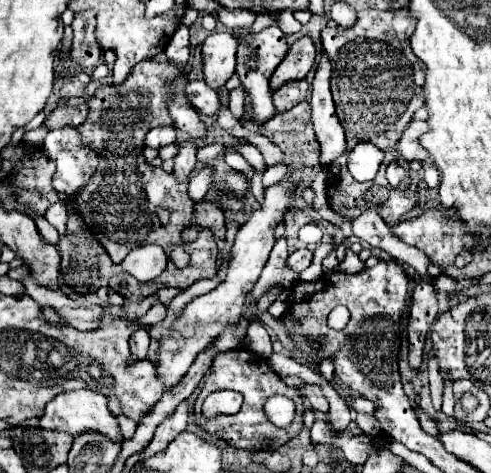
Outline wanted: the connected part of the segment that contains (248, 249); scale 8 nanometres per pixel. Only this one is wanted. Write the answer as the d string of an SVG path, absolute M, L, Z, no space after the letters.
M282 185L270 187L264 193L262 209L254 211L252 217L248 219L248 223L242 225L240 231L236 233L234 247L232 247L232 259L228 263L226 281L220 283L214 291L192 299L184 307L186 313L174 323L172 335L160 345L160 355L158 355L158 363L156 363L158 377L160 377L160 381L164 383L166 389L172 389L174 385L180 383L180 379L186 375L188 367L194 363L196 355L200 351L204 351L224 329L228 329L230 325L240 323L244 297L254 289L254 285L256 285L256 281L262 273L262 267L266 265L268 255L274 247L274 227L282 219L282 215L290 209L290 205L296 197L298 197L298 193L296 195L284 195Z

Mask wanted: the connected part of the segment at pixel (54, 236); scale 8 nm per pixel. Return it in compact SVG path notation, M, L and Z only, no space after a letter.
M34 217L36 221L36 227L38 227L38 233L42 235L42 239L50 245L56 245L58 243L58 231L44 219L44 217Z

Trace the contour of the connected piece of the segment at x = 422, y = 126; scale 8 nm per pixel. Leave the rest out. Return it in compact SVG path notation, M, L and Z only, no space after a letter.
M426 121L410 123L410 127L402 135L402 143L398 143L396 155L404 157L408 161L426 161L428 159L428 151L418 143L420 135L424 135L426 131L428 131L428 123Z

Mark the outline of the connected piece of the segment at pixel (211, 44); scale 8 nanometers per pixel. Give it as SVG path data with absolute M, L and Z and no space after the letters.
M212 33L202 45L204 81L212 89L220 89L234 75L236 37L230 33Z

